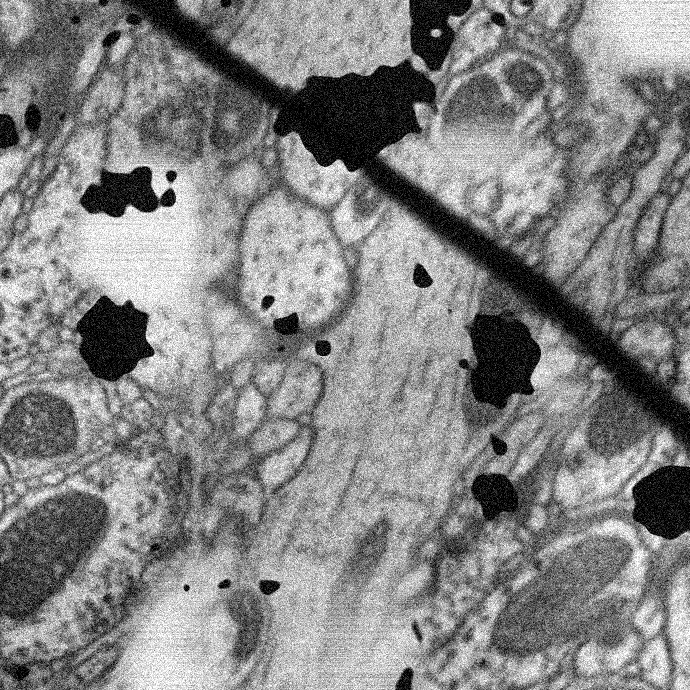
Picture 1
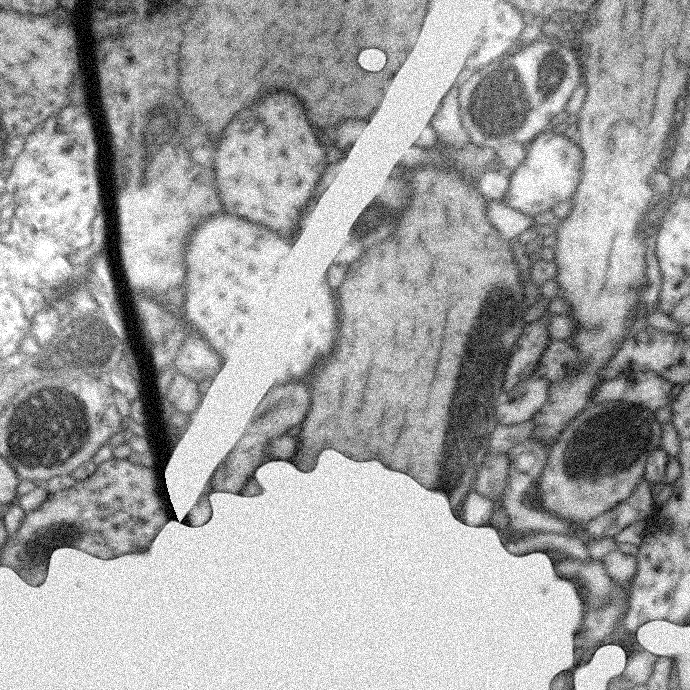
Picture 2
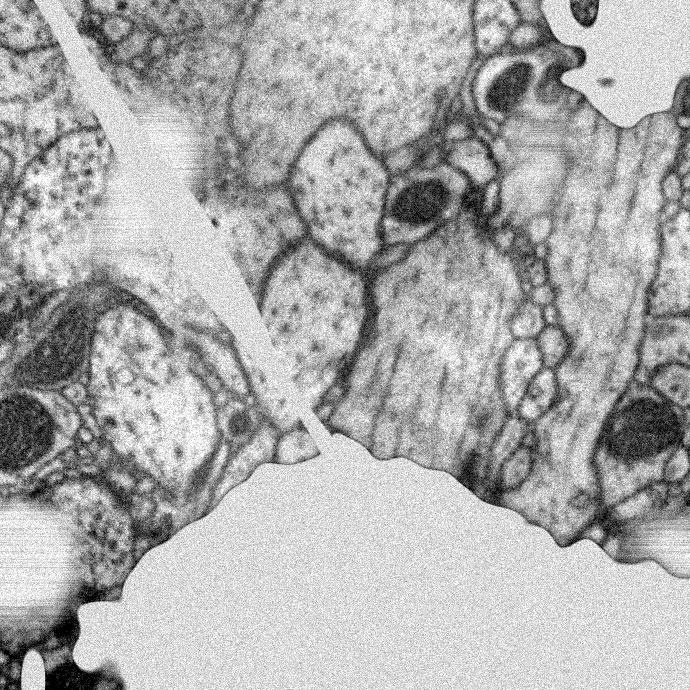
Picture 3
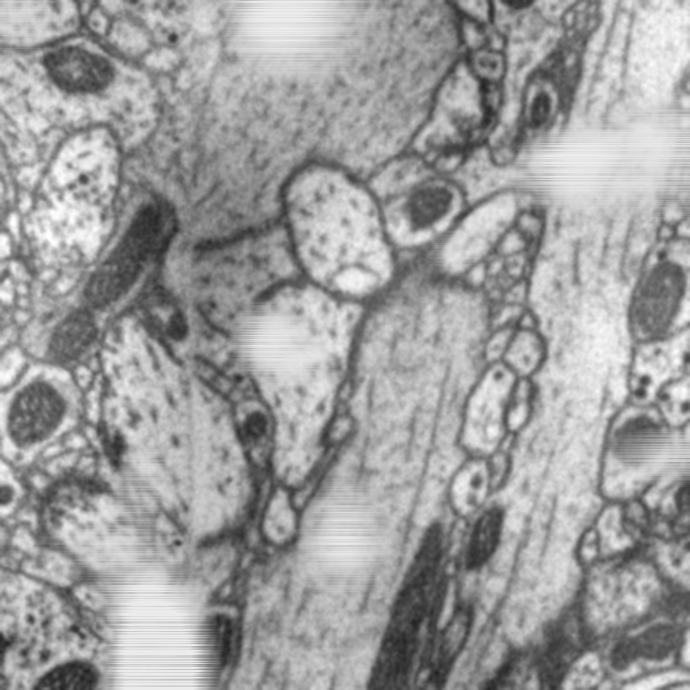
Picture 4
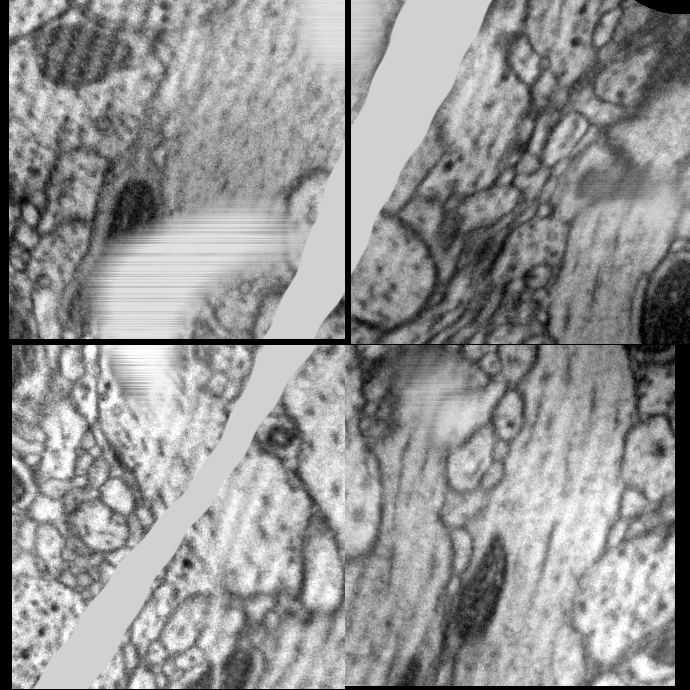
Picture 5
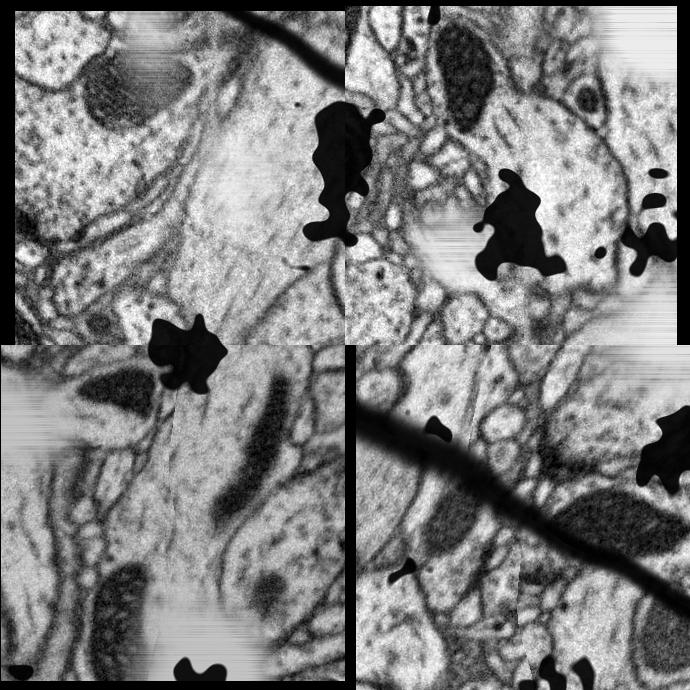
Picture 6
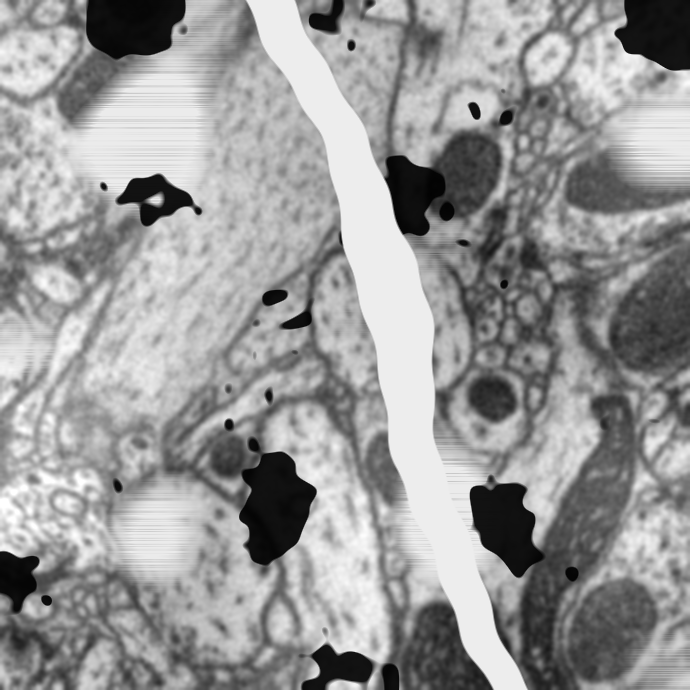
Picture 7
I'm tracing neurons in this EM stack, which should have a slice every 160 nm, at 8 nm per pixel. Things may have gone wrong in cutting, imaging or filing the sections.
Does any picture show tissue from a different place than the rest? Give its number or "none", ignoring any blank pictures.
none

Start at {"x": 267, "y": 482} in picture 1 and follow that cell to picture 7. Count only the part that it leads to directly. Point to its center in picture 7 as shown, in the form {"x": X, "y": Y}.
{"x": 281, "y": 623}

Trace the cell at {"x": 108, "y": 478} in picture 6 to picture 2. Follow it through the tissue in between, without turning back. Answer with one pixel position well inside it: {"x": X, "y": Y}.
{"x": 535, "y": 340}

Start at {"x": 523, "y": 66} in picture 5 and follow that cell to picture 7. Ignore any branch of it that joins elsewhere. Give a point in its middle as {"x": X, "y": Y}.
{"x": 548, "y": 56}

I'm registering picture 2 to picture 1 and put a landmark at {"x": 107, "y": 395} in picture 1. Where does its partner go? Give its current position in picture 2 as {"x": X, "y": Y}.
{"x": 120, "y": 399}

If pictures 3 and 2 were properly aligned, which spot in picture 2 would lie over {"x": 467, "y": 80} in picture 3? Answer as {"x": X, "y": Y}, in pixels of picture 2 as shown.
{"x": 459, "y": 90}

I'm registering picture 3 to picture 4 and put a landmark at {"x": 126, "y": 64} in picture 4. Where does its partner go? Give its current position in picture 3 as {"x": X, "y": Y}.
{"x": 138, "y": 56}

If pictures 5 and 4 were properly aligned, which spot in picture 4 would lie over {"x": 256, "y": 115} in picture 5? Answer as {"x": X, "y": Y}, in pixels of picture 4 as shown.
{"x": 266, "y": 133}

